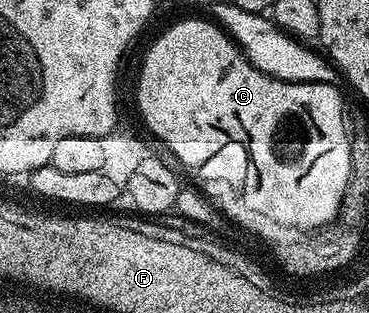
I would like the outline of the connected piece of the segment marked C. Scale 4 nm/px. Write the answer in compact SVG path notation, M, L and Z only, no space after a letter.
M210 18L206 19L183 19L180 23L175 23L172 27L167 27L155 40L151 43L151 48L143 55L143 64L139 67L139 115L143 118L143 123L156 135L157 138L163 142L162 146L166 150L173 152L182 163L196 163L201 165L203 159L208 159L211 151L219 151L219 143L235 143L241 135L251 135L251 207L267 207L267 215L283 215L283 223L300 223L301 225L310 225L311 223L320 223L324 217L332 217L335 213L335 207L338 206L339 195L342 195L341 184L347 183L347 164L348 164L348 150L346 136L349 134L345 127L345 121L342 120L343 107L345 98L341 92L338 91L338 86L335 83L287 83L285 80L275 79L273 76L266 75L265 72L258 71L254 65L246 58L243 52L239 49L234 39L224 31L219 23L212 21Z

